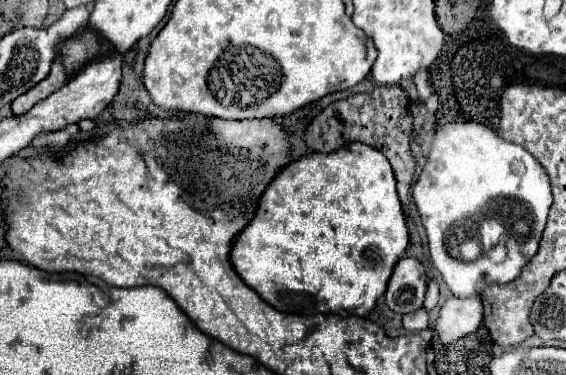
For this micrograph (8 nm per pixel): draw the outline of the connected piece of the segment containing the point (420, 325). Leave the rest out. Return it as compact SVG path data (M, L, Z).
M420 308L420 310L412 312L412 314L406 314L402 318L402 322L404 322L404 328L408 332L422 332L422 330L428 328L428 312L424 308Z

